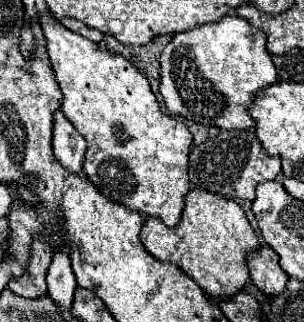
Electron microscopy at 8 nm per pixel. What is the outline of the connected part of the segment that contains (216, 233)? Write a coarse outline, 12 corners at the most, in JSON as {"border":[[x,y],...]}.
{"border":[[189,191],[177,227],[147,217],[141,241],[201,289],[231,299],[261,249],[243,209]]}

